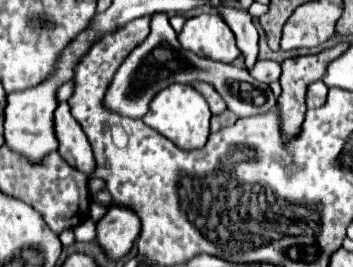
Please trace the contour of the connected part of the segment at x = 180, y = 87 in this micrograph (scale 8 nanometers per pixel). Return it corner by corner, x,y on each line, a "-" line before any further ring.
171,84
169,88
155,96
155,100
149,106
149,112
143,116
143,122
155,128
165,138
169,138
177,148
197,150
203,148
203,144
209,138
209,118
211,118
209,106
199,92
195,92
187,84

